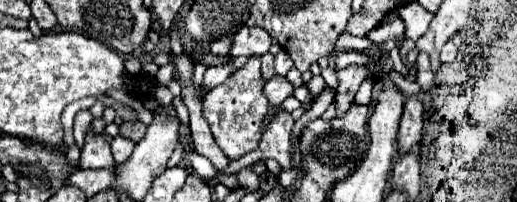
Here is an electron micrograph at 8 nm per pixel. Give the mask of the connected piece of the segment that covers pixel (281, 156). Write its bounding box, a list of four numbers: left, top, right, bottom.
[226,111,294,174]

